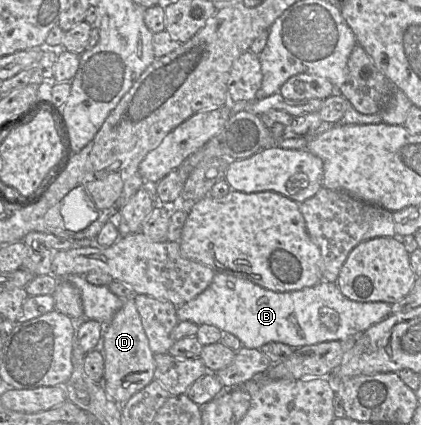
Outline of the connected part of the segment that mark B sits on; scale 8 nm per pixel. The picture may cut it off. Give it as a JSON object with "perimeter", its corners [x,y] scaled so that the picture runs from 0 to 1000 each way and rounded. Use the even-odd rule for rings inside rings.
{"perimeter":[[[511,642],[501,668],[454,708],[423,720],[425,758],[454,755],[470,767],[494,762],[563,791],[580,816],[615,821],[641,805],[682,809],[698,821],[777,802],[817,802],[843,795],[931,736],[917,711],[850,711],[819,699],[798,666],[760,661],[746,673],[689,687],[651,687],[591,659]]]}

